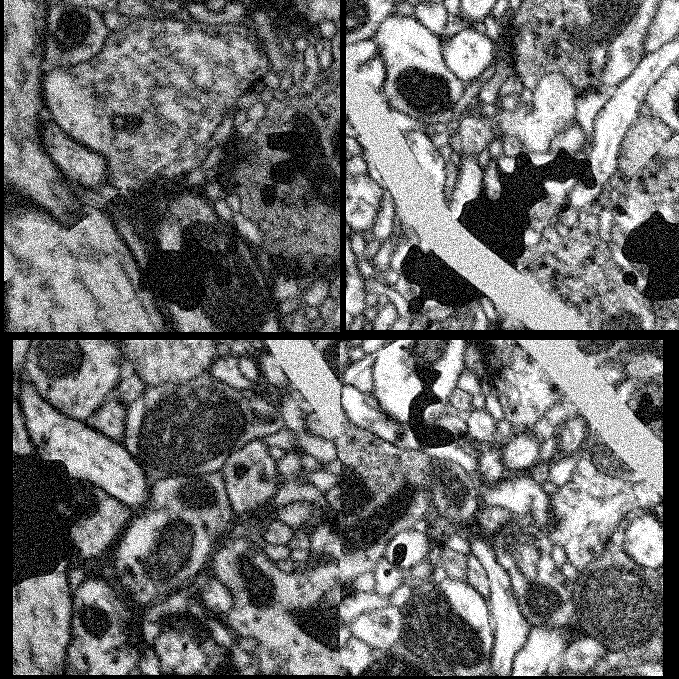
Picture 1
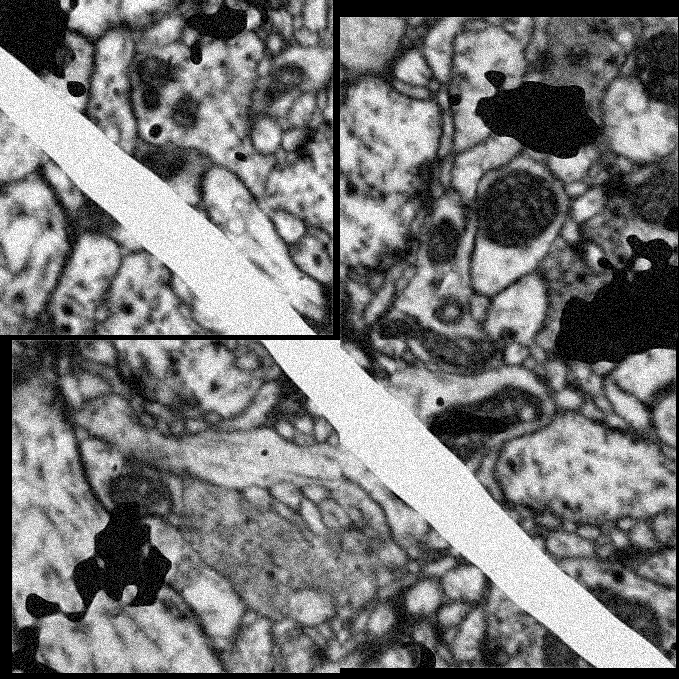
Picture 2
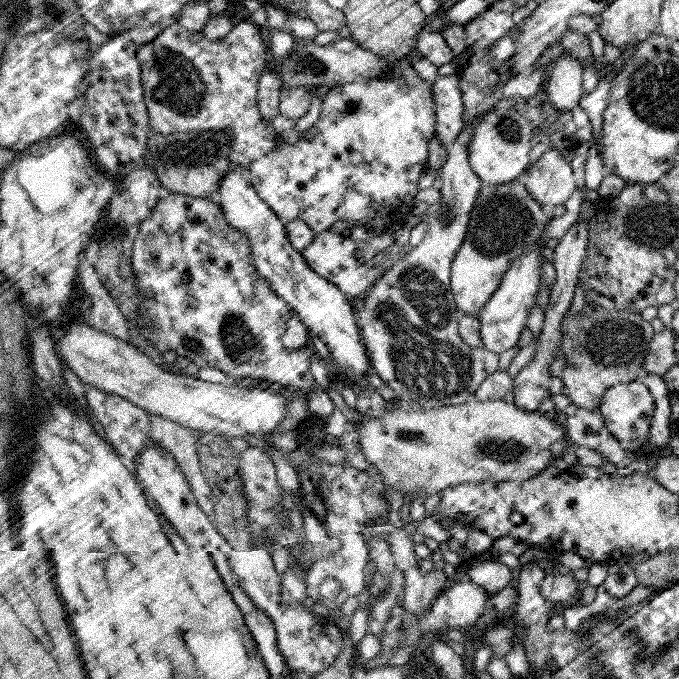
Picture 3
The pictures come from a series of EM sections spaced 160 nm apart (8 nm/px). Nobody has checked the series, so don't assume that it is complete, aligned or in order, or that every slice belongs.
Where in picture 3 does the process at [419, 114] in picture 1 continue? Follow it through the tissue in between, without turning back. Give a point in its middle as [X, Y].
[500, 151]

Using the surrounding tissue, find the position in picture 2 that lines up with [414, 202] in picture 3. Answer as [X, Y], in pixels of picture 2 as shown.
[414, 235]

